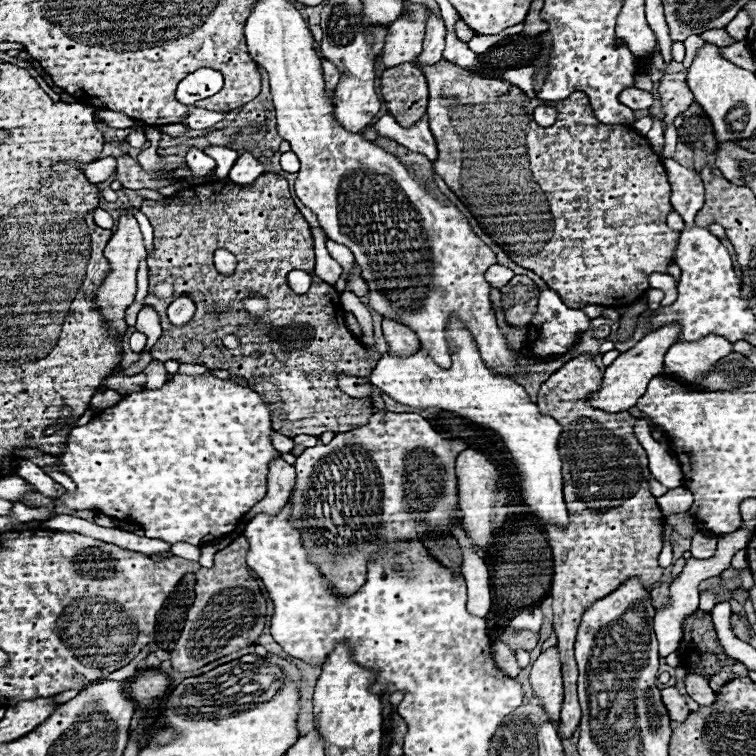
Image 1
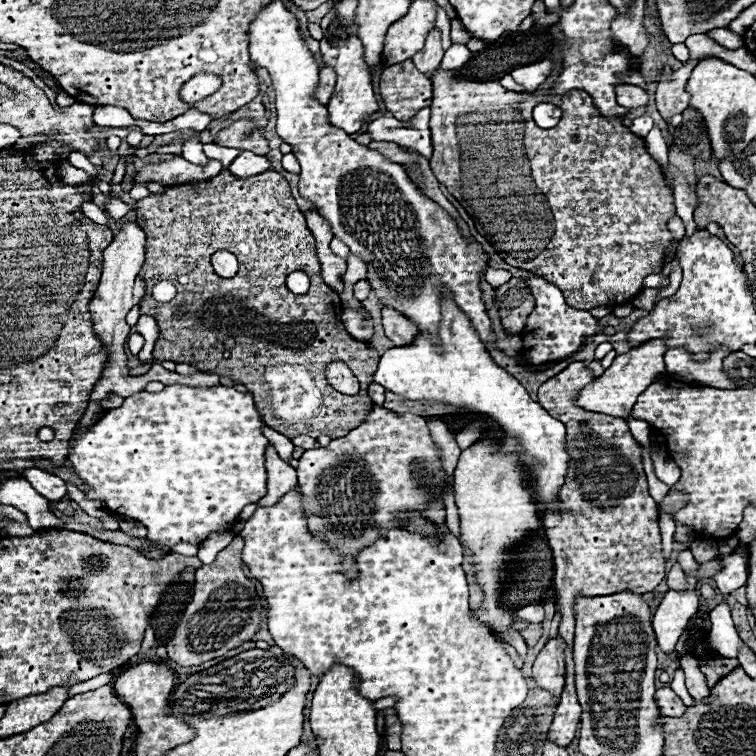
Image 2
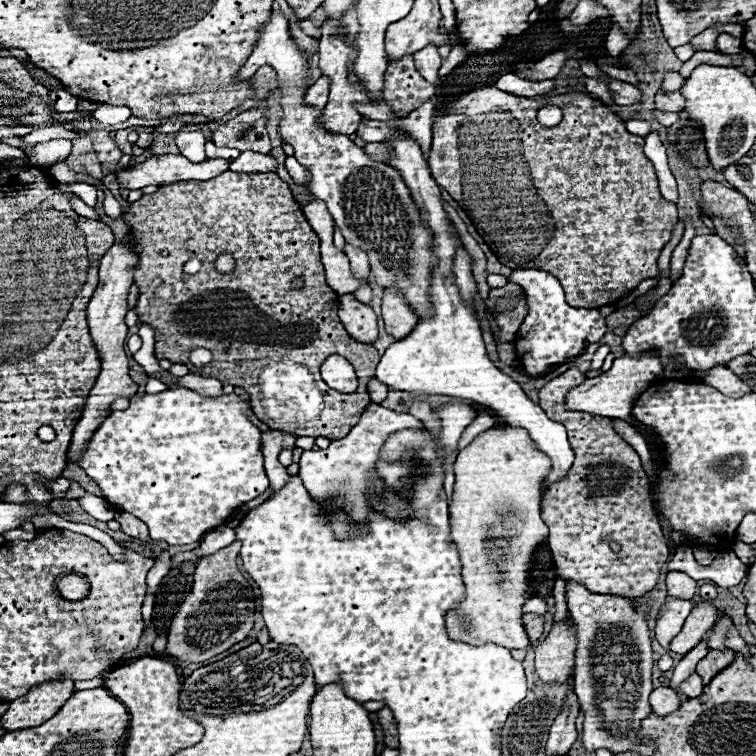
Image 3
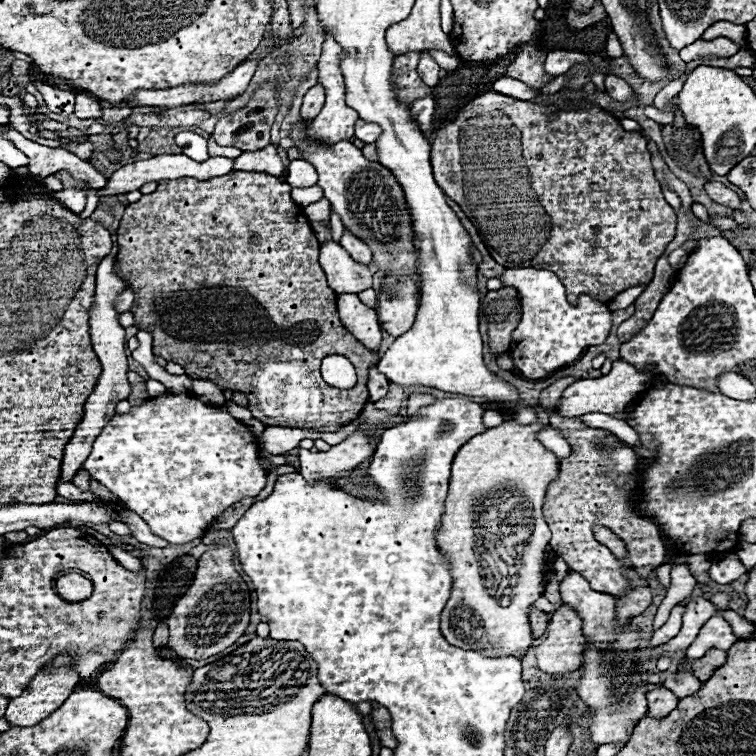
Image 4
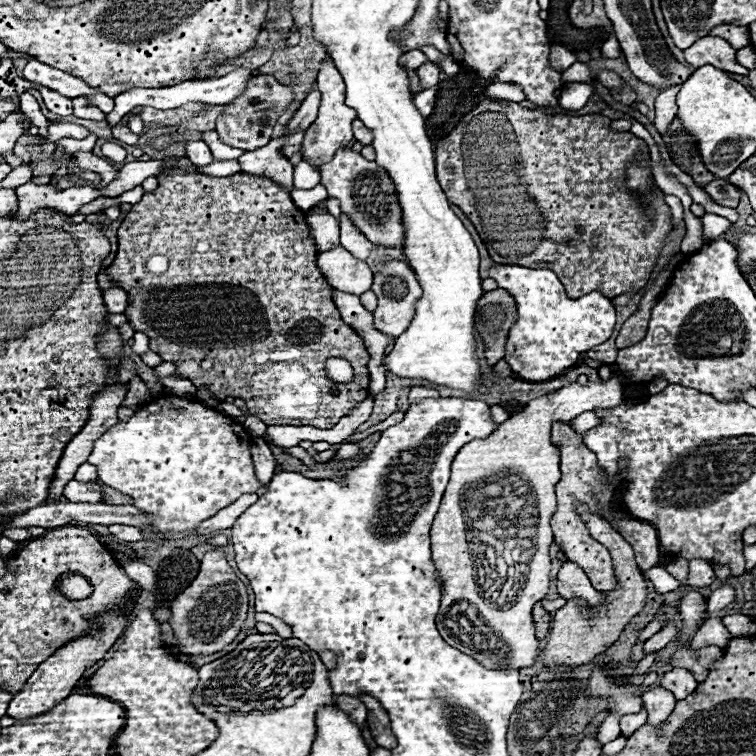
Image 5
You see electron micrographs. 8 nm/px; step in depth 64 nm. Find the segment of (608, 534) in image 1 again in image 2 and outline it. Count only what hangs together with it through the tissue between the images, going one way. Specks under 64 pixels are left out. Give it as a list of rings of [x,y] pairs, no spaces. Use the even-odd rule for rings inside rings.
[[[572,362],[564,372],[558,376],[550,378],[544,382],[538,390],[538,404],[548,410],[548,414],[556,420],[560,420],[568,434],[566,434],[566,448],[572,456],[568,464],[568,474],[564,486],[558,490],[558,510],[544,510],[542,522],[544,522],[544,534],[548,540],[548,546],[552,548],[554,554],[554,584],[558,592],[558,606],[562,612],[562,622],[560,622],[560,634],[566,640],[566,686],[560,696],[560,704],[554,714],[554,722],[550,726],[550,740],[554,744],[560,744],[560,748],[566,748],[574,736],[576,736],[576,726],[580,722],[580,704],[576,700],[576,690],[574,690],[574,662],[572,662],[572,640],[574,640],[574,598],[578,594],[584,596],[606,596],[606,594],[616,594],[616,592],[636,592],[636,594],[646,594],[652,592],[660,580],[666,576],[664,572],[664,554],[662,554],[662,540],[660,540],[660,528],[658,528],[658,506],[648,494],[648,482],[646,474],[642,468],[642,456],[640,448],[636,446],[628,422],[624,418],[614,418],[598,412],[586,412],[574,404],[572,398],[578,396],[578,392],[590,384],[594,376],[582,362]]]

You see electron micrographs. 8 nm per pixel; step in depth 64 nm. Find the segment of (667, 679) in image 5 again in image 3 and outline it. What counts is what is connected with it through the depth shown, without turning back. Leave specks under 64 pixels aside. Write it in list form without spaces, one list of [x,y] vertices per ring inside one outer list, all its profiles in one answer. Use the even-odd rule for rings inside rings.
[[[692,674],[690,678],[686,678],[686,680],[680,684],[680,690],[682,690],[682,694],[686,694],[686,696],[690,696],[690,698],[700,696],[702,690],[704,690],[702,678],[700,678],[698,674]]]

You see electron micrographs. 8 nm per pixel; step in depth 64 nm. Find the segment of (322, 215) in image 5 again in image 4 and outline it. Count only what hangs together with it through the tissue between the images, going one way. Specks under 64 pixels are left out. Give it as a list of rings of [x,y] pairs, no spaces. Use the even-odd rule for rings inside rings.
[[[330,222],[328,224],[312,224],[312,230],[314,230],[314,234],[316,234],[320,244],[332,240],[332,226],[330,226]]]

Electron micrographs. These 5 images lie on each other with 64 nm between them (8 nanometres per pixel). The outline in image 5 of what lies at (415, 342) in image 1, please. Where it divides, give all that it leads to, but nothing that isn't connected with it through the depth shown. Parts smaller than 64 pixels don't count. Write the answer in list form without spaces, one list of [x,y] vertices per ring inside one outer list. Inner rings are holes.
[[[378,256],[376,268],[378,272],[374,274],[374,284],[372,284],[372,292],[378,296],[378,308],[374,312],[374,328],[388,336],[400,336],[408,328],[414,316],[414,304],[420,298],[422,288],[414,278],[412,268],[404,260],[392,256]]]

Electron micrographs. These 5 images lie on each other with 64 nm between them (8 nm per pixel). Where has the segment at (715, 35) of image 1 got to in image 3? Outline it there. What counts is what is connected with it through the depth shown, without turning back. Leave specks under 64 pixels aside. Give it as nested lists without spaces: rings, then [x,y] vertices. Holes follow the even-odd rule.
[[[720,34],[716,39],[716,50],[720,54],[738,54],[742,50],[742,40],[740,38],[734,38],[730,34]]]

